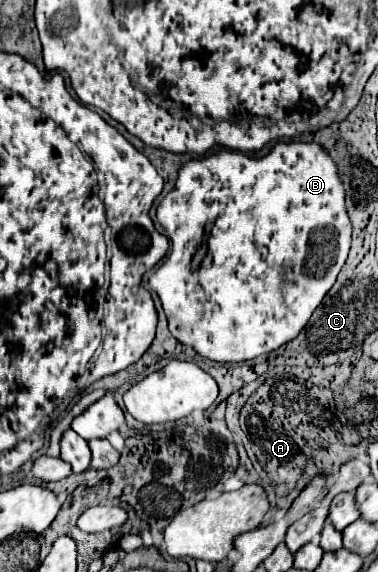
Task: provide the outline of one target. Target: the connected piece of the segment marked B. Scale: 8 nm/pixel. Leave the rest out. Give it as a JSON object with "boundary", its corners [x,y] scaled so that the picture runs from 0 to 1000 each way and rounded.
{"boundary":[[[735,248],[714,269],[690,276],[651,273],[630,264],[579,262],[529,280],[503,280],[497,287],[487,287],[471,297],[471,315],[466,315],[460,332],[444,336],[413,364],[413,381],[423,395],[434,399],[434,409],[450,420],[450,444],[444,444],[444,455],[392,490],[397,503],[418,514],[429,528],[455,587],[471,598],[513,608],[529,622],[566,629],[566,633],[667,629],[677,622],[714,619],[720,612],[778,594],[794,584],[794,577],[810,570],[810,563],[820,559],[825,545],[847,535],[852,521],[884,500],[889,483],[921,451],[931,392],[926,392],[910,353],[915,353],[915,332],[910,332],[905,311],[894,308],[894,290],[884,287],[884,280],[873,280],[873,269],[841,248]]]}

